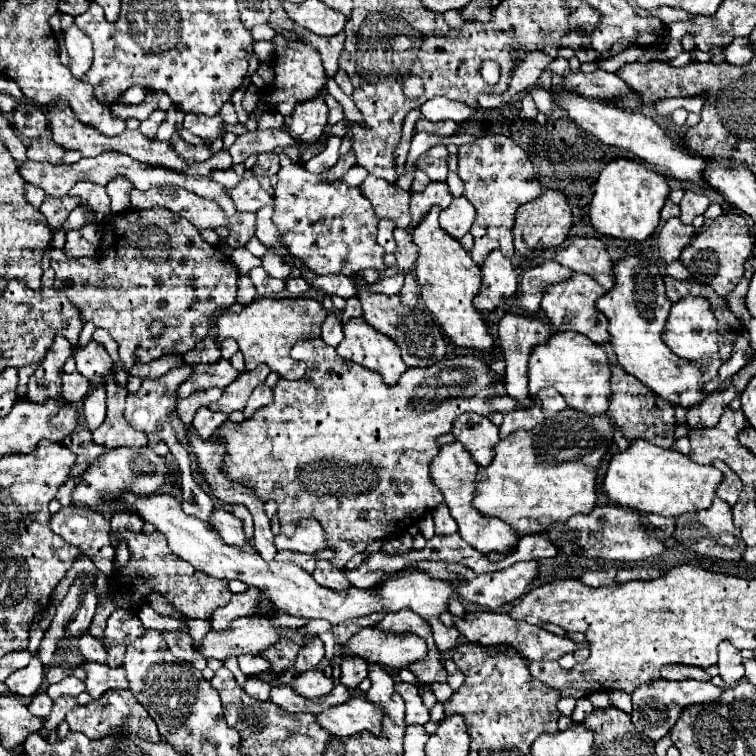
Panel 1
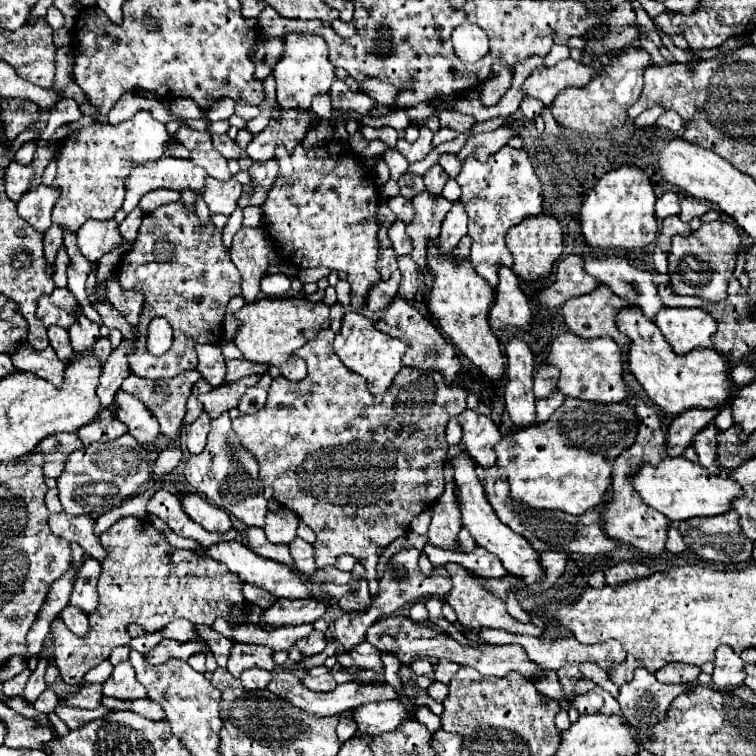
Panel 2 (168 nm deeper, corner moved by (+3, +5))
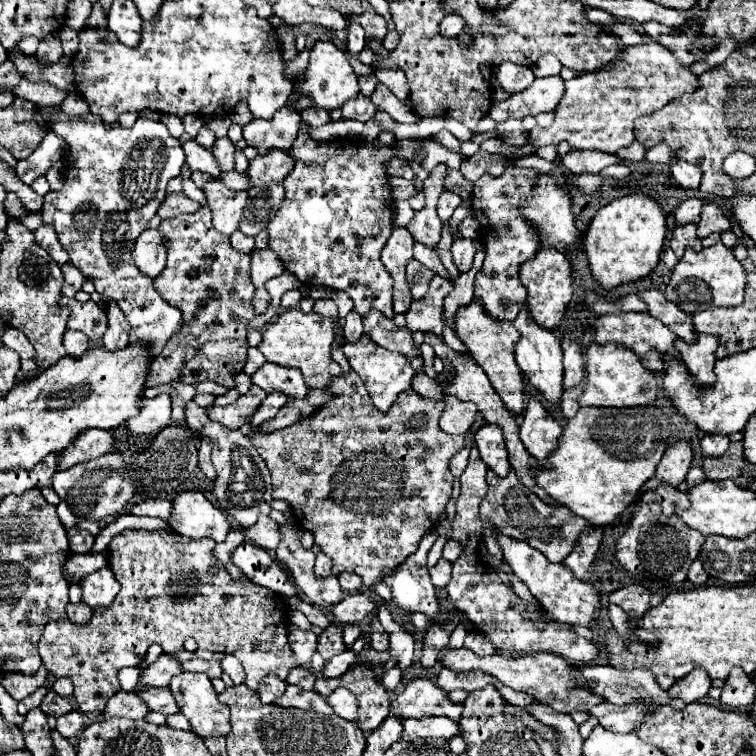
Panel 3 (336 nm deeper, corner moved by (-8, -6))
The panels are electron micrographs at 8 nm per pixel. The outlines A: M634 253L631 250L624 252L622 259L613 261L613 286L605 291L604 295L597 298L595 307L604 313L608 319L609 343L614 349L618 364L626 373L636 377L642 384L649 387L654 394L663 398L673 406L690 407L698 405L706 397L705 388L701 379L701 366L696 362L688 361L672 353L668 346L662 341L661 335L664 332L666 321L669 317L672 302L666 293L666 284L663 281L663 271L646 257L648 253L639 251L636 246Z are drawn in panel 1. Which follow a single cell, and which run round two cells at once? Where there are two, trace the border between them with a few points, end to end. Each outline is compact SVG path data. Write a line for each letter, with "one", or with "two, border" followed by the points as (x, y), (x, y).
A: one

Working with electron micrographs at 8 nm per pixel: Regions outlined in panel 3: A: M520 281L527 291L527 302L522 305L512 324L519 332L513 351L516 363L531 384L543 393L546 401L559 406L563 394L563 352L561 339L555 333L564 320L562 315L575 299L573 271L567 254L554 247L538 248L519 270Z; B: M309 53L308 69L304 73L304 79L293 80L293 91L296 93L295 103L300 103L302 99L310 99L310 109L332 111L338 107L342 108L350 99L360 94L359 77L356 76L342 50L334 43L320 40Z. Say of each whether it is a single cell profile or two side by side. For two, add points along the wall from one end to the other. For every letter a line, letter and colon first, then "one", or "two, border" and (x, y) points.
A: two, border (526, 302), (529, 313), (540, 324), (554, 330)
B: one

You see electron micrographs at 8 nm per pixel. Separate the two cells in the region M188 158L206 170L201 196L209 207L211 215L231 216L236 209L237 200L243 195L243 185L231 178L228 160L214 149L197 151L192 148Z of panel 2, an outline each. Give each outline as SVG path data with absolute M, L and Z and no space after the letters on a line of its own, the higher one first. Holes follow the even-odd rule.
M192 148L188 153L188 158L198 166L202 166L206 170L206 175L211 176L211 178L227 181L232 177L228 168L228 160L214 149L210 151L197 151Z
M206 175L201 196L211 215L221 214L229 217L236 209L237 200L243 195L242 188L243 185L233 178L222 181Z

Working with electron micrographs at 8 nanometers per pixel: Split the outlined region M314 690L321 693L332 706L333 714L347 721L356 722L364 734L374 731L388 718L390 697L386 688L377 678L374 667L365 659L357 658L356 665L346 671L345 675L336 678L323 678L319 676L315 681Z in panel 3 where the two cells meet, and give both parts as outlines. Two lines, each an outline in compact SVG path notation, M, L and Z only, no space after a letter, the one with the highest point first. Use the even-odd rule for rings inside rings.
M357 658L356 665L336 678L319 676L314 690L327 697L332 690L343 687L355 694L358 703L356 724L364 734L374 731L388 718L390 697L377 678L374 667L365 659Z
M343 687L336 688L325 699L332 706L333 714L342 719L347 719L347 721L357 721L357 699L355 694L352 694L348 689Z

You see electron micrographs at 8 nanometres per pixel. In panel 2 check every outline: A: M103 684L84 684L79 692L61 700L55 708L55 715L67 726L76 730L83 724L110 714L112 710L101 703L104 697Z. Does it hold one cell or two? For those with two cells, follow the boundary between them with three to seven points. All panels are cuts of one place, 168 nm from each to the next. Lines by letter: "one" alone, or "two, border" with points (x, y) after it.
A: two, border (61, 702), (81, 708), (96, 708), (101, 705)

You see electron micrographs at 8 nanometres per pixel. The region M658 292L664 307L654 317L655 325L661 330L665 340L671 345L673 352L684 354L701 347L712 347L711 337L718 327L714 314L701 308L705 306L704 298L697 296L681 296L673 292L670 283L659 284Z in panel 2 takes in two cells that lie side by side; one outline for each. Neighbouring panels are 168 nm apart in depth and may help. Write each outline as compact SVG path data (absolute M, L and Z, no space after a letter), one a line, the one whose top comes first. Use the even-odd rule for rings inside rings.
M670 283L659 284L658 292L664 302L664 307L670 308L707 308L704 298L697 296L681 296L673 292Z
M663 307L654 321L673 352L680 354L712 347L711 337L718 327L714 314L699 308Z

